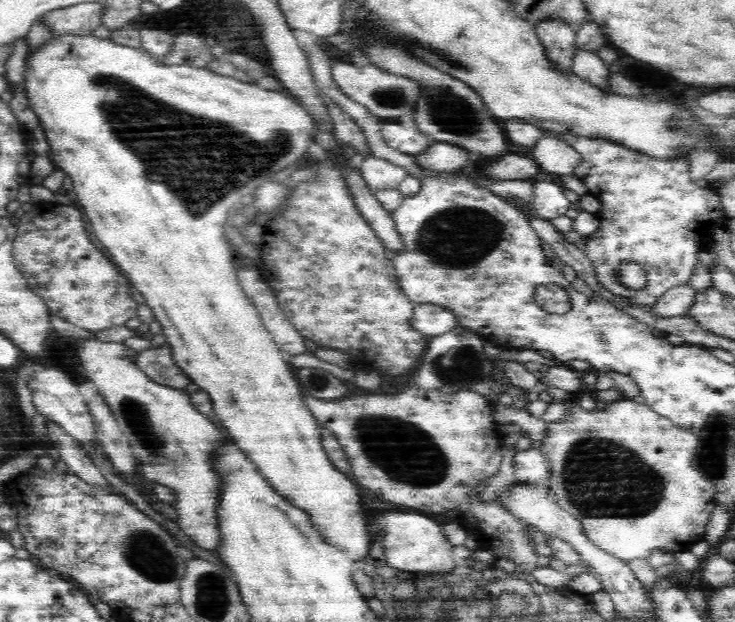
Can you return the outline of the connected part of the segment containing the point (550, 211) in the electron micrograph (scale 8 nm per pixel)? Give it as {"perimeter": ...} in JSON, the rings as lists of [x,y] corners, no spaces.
{"perimeter":[[[540,181],[534,184],[533,208],[543,219],[549,221],[562,216],[569,208],[571,200],[564,196],[561,186],[552,181]]]}

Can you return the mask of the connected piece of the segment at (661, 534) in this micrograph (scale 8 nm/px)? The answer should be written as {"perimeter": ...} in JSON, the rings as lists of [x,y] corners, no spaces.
{"perimeter":[[[621,398],[620,402],[614,401],[612,406],[606,408],[604,412],[598,412],[598,410],[586,412],[584,408],[578,406],[578,408],[574,408],[568,422],[565,421],[565,417],[564,422],[546,422],[546,440],[542,440],[540,443],[541,448],[539,450],[544,453],[546,460],[552,463],[552,474],[548,486],[551,488],[551,492],[555,494],[557,503],[562,510],[578,519],[584,536],[587,536],[588,540],[603,551],[628,562],[636,560],[636,558],[647,559],[654,550],[673,553],[684,552],[684,550],[690,550],[692,544],[705,541],[706,524],[708,524],[712,510],[714,510],[717,488],[712,479],[706,476],[696,463],[696,452],[700,446],[700,440],[698,435],[690,429],[674,424],[672,420],[654,412],[654,409],[646,406],[646,404],[636,404],[632,399]]]}

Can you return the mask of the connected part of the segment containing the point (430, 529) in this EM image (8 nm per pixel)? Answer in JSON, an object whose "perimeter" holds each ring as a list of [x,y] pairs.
{"perimeter":[[[386,512],[380,516],[372,516],[372,527],[378,526],[381,543],[388,566],[413,573],[446,573],[458,564],[454,556],[453,546],[442,534],[443,528],[434,520],[426,518],[418,512]]]}

